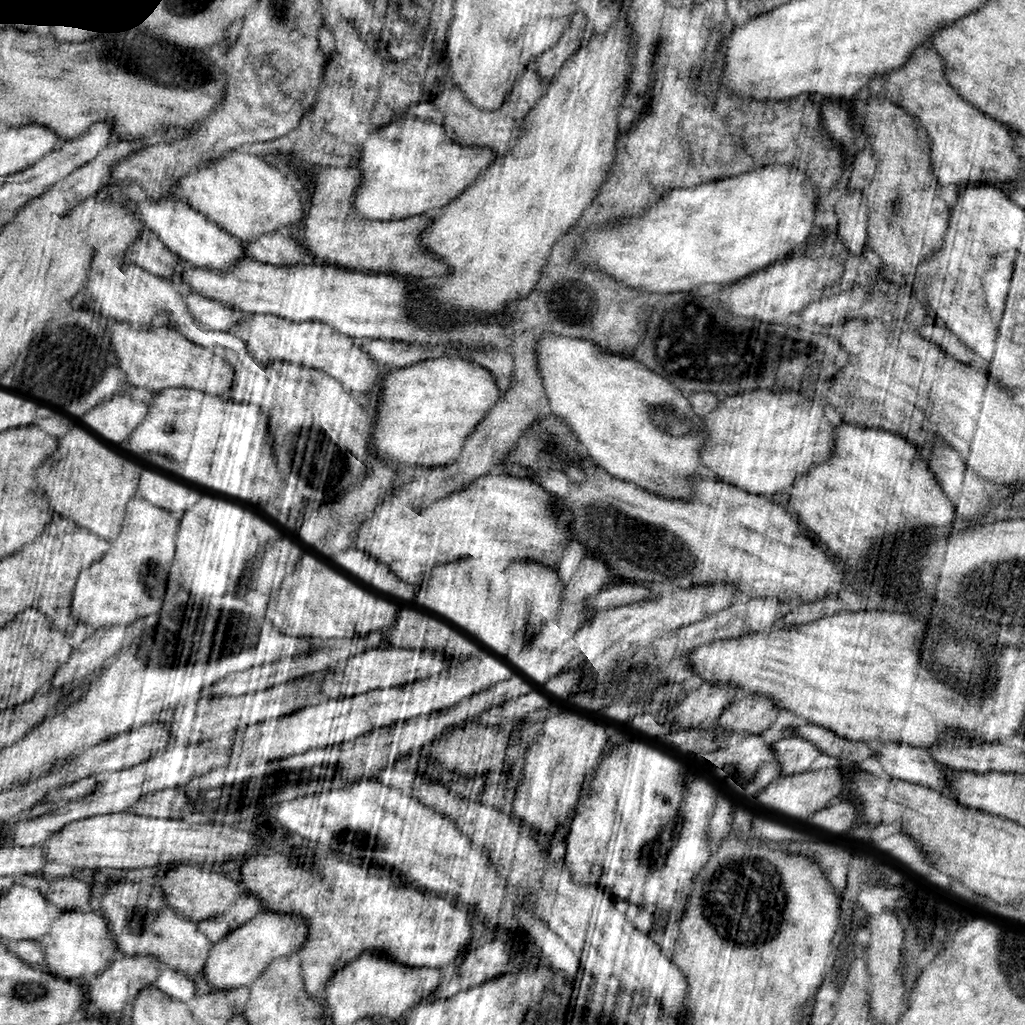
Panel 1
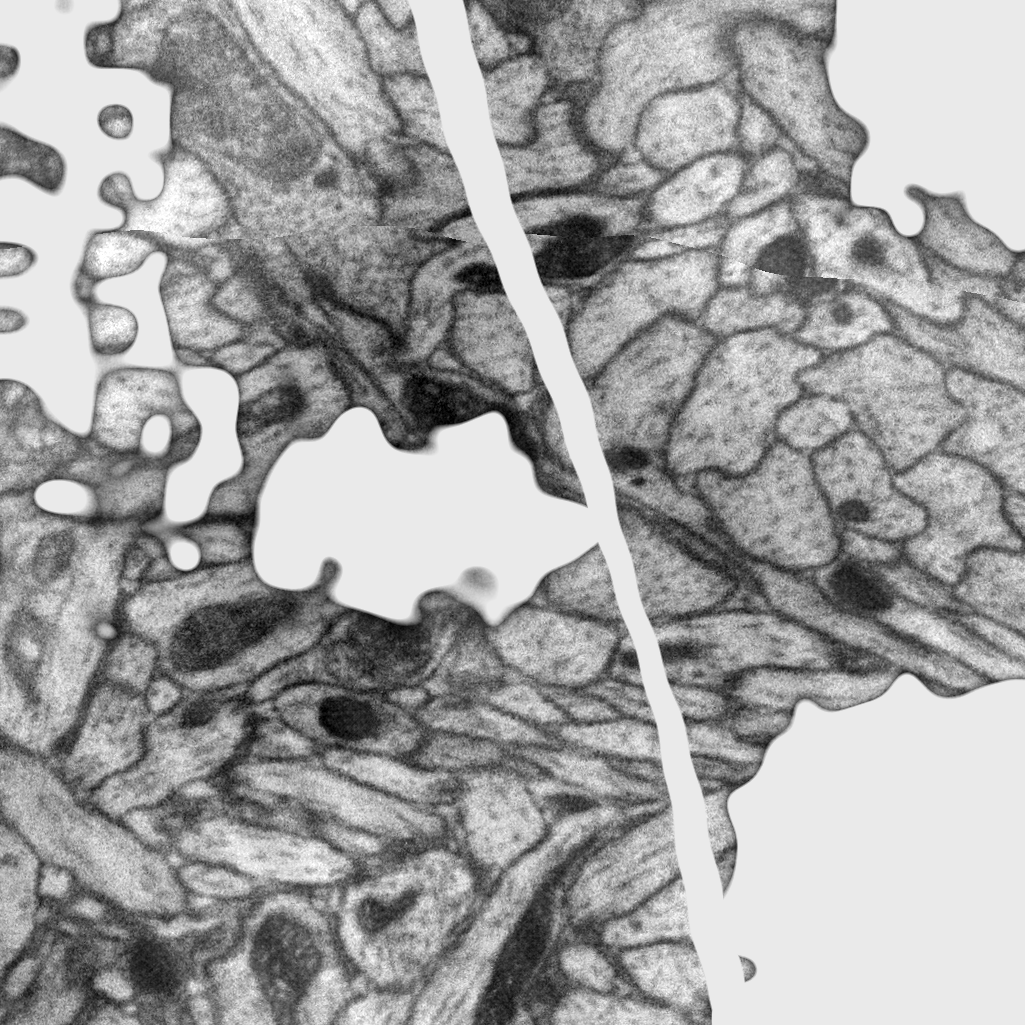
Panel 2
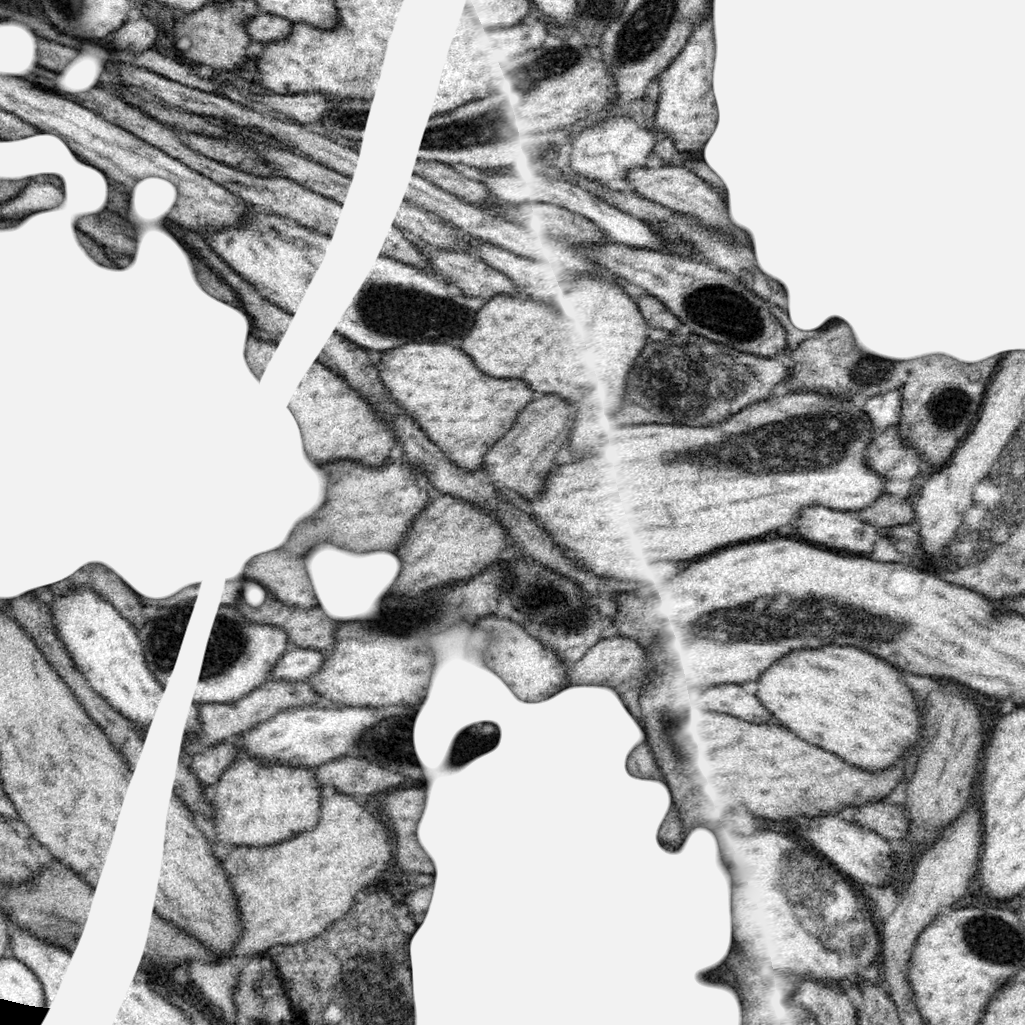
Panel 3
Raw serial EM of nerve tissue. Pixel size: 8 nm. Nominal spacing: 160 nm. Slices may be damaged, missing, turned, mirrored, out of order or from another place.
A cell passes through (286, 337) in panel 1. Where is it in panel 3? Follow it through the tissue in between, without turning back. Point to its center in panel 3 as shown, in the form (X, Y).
(397, 650)

